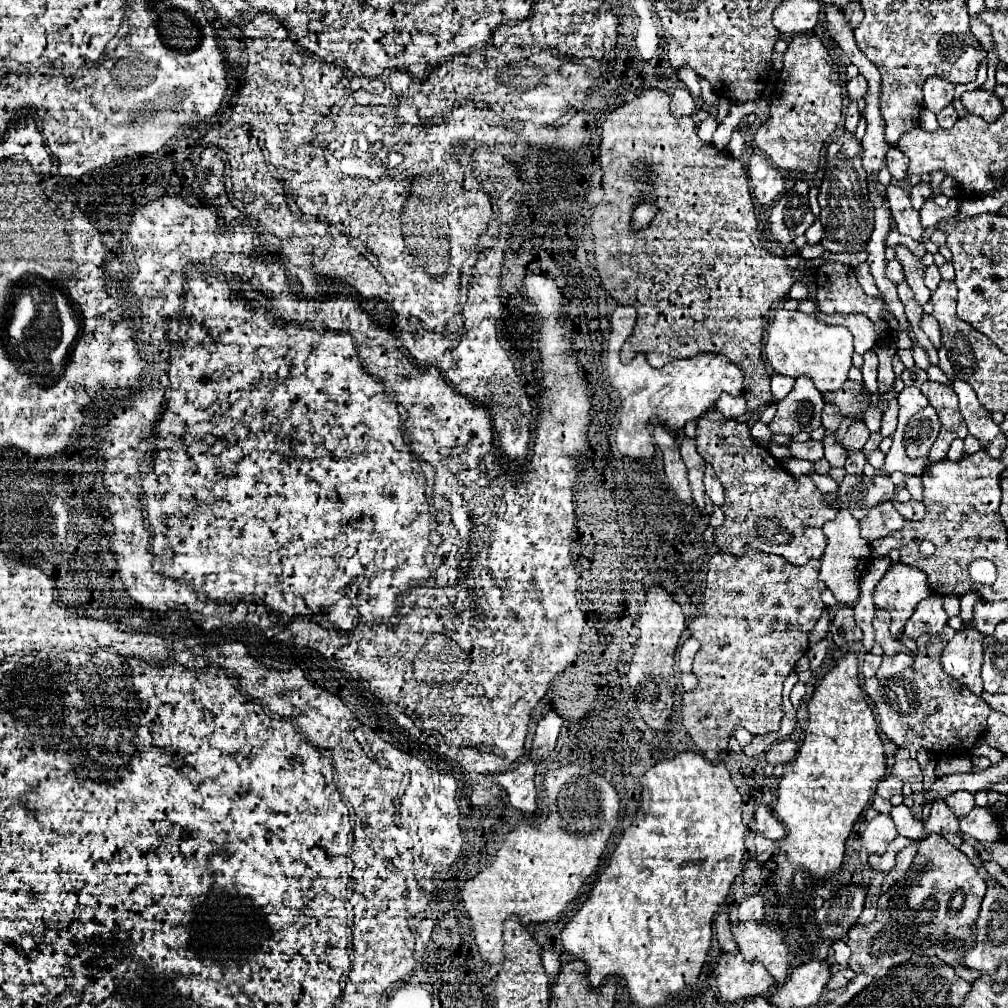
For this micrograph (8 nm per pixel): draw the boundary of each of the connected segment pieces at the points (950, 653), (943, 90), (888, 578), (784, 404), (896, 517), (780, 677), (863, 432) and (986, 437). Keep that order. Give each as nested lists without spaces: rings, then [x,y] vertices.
[[[963,628],[941,654],[943,670],[967,686],[973,694],[983,692],[983,634],[977,628]]]
[[[939,76],[927,78],[923,84],[925,108],[931,110],[933,114],[939,114],[945,106],[949,106],[953,102],[953,90],[955,90],[955,84],[947,82]]]
[[[903,564],[891,566],[873,592],[875,606],[891,612],[893,636],[901,634],[905,622],[911,618],[917,604],[927,596],[931,596],[931,588],[927,584],[925,572]]]
[[[799,376],[787,398],[777,404],[777,414],[769,428],[775,434],[811,434],[821,426],[823,404],[823,394],[811,384],[807,376]]]
[[[881,502],[869,510],[869,514],[859,522],[861,524],[861,536],[869,542],[887,536],[893,530],[903,528],[905,518],[895,510],[893,502]]]
[[[745,548],[745,554],[743,556],[733,556],[733,554],[723,554],[723,552],[717,552],[713,558],[711,558],[711,578],[709,578],[709,568],[707,572],[705,570],[697,570],[695,572],[695,582],[693,586],[699,586],[701,594],[703,596],[701,600],[701,606],[695,614],[695,620],[689,624],[689,630],[691,630],[691,636],[699,640],[701,648],[699,652],[695,654],[695,662],[693,662],[693,674],[699,678],[699,684],[695,690],[691,692],[685,692],[683,694],[683,720],[687,720],[687,726],[691,726],[691,732],[695,732],[695,728],[703,728],[709,736],[715,736],[715,740],[719,742],[725,742],[725,748],[727,748],[729,736],[733,734],[735,726],[743,726],[747,728],[751,734],[767,734],[767,732],[777,732],[779,730],[779,724],[781,724],[781,718],[783,718],[783,682],[785,678],[791,674],[793,666],[797,664],[797,660],[807,652],[809,648],[809,632],[813,628],[813,624],[817,624],[821,612],[823,612],[823,602],[821,602],[821,592],[827,588],[821,580],[819,580],[819,560],[809,560],[805,566],[791,566],[787,560],[783,560],[783,556],[775,556],[775,554],[767,554],[767,552],[759,552],[759,550],[753,550],[753,548]]]
[[[855,422],[849,426],[845,438],[843,438],[843,446],[845,450],[861,450],[865,446],[865,442],[869,440],[869,428],[863,422]]]
[[[955,378],[953,380],[953,390],[959,396],[959,410],[965,418],[969,434],[975,436],[983,444],[983,450],[989,456],[999,458],[1003,454],[1005,446],[1007,446],[1007,438],[1001,432],[1001,428],[993,422],[991,414],[983,408],[983,404],[979,404],[971,384],[967,384],[965,380]]]

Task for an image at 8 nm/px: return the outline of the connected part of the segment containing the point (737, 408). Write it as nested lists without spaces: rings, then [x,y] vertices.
[[[723,394],[717,400],[717,410],[725,416],[725,418],[737,418],[745,412],[745,398],[743,396],[729,396]]]

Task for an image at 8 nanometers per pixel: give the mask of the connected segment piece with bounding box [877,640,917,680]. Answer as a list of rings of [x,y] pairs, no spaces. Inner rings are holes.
[[[911,640],[911,654],[899,654],[899,656],[893,656],[893,658],[883,658],[883,664],[879,666],[879,670],[877,670],[877,678],[889,678],[889,676],[893,676],[893,674],[899,674],[899,672],[903,672],[903,670],[907,670],[911,664],[913,664],[913,656],[917,654],[917,646],[915,646],[915,642]]]

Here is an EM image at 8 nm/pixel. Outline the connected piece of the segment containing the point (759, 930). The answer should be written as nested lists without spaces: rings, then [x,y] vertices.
[[[731,922],[733,938],[745,960],[759,960],[775,982],[783,984],[789,976],[787,946],[773,928],[759,922]]]

